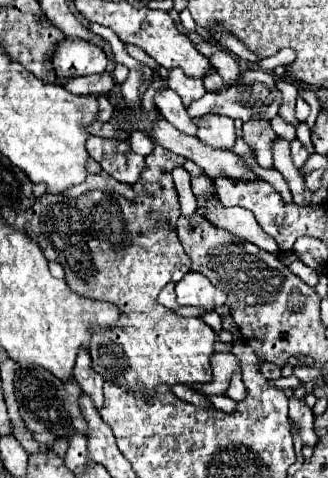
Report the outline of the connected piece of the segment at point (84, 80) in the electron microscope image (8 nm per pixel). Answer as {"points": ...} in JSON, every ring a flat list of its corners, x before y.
{"points":[[103,72,103,76,81,76,81,78,69,78,63,80,63,86,73,94,105,94,115,90,117,82,113,80,111,72]]}

